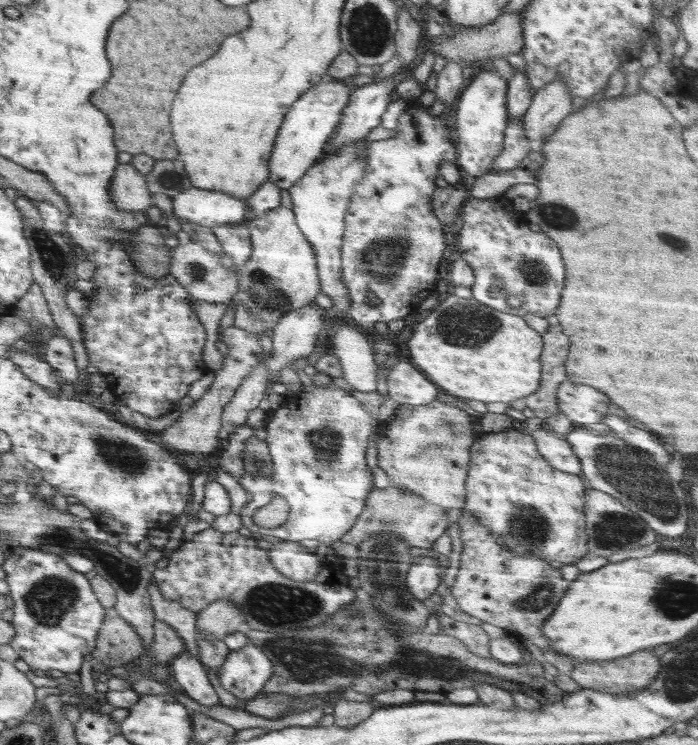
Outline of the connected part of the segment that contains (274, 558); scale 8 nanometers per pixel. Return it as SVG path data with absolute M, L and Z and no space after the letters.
M271 540L268 556L274 568L294 581L310 581L322 569L322 559L294 541Z

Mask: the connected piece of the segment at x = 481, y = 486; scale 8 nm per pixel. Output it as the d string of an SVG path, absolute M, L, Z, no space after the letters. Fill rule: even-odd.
M514 428L478 434L469 448L463 508L490 530L498 544L510 548L516 556L530 554L576 564L588 554L584 516L588 487L581 475L550 466L537 452L535 443L532 436Z

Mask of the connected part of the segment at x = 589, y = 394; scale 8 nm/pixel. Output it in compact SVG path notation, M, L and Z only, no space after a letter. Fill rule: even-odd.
M567 379L558 386L557 403L560 413L564 413L573 423L584 426L602 422L612 400L596 388Z

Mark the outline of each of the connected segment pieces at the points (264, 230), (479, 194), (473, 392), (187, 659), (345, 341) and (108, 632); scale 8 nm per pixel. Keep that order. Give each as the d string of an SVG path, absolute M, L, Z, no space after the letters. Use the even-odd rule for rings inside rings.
M285 207L266 210L264 217L258 217L247 222L252 242L250 259L240 267L238 271L238 290L231 298L235 309L234 327L240 328L249 334L259 336L266 330L274 329L280 318L288 312L293 312L309 305L314 301L316 294L320 292L320 280L318 280L318 268L316 268L316 256L308 240L298 225L295 214Z
M518 167L502 172L489 171L484 176L476 178L472 188L468 191L468 197L486 200L486 198L503 194L510 186L518 183L530 184L534 183L534 180L536 177L532 171Z
M453 292L442 297L429 312L424 313L420 321L413 324L414 332L412 338L408 340L408 350L410 351L410 362L412 362L419 370L426 375L433 384L436 384L442 392L456 396L459 399L475 399L485 403L487 402L505 402L510 404L518 398L524 398L530 394L536 392L540 387L542 366L540 364L540 358L543 350L543 341L541 335L535 332L530 326L523 320L523 317L513 316L509 313L499 312L496 309L487 307L485 304L479 303L474 298L458 298Z
M185 650L176 655L172 662L172 680L176 685L181 686L183 693L193 698L204 706L220 705L218 694L202 668L201 662L190 651Z
M339 322L333 329L332 346L325 350L340 361L342 378L356 391L377 391L377 364L369 338L348 322Z
M105 606L104 612L106 614L102 621L102 627L98 629L97 650L93 654L94 662L101 661L106 666L114 667L122 666L142 656L145 653L142 640L134 632L134 628L128 624L128 621L124 620L113 606Z

